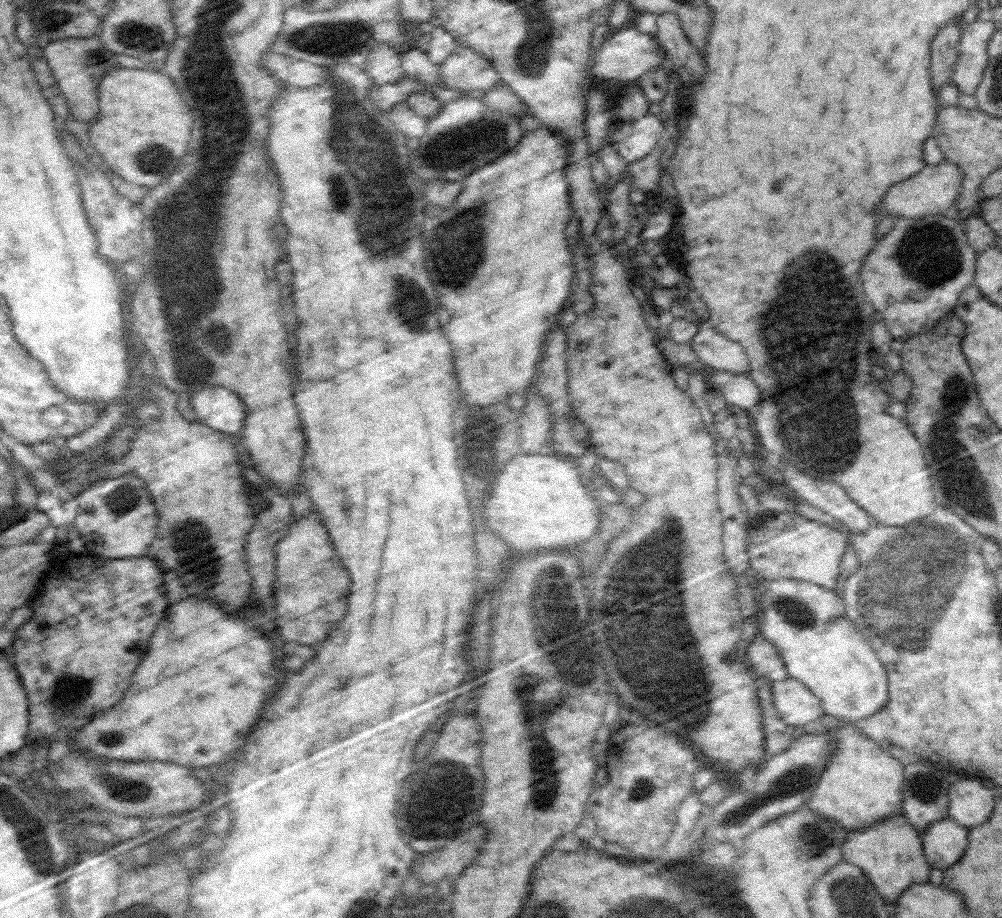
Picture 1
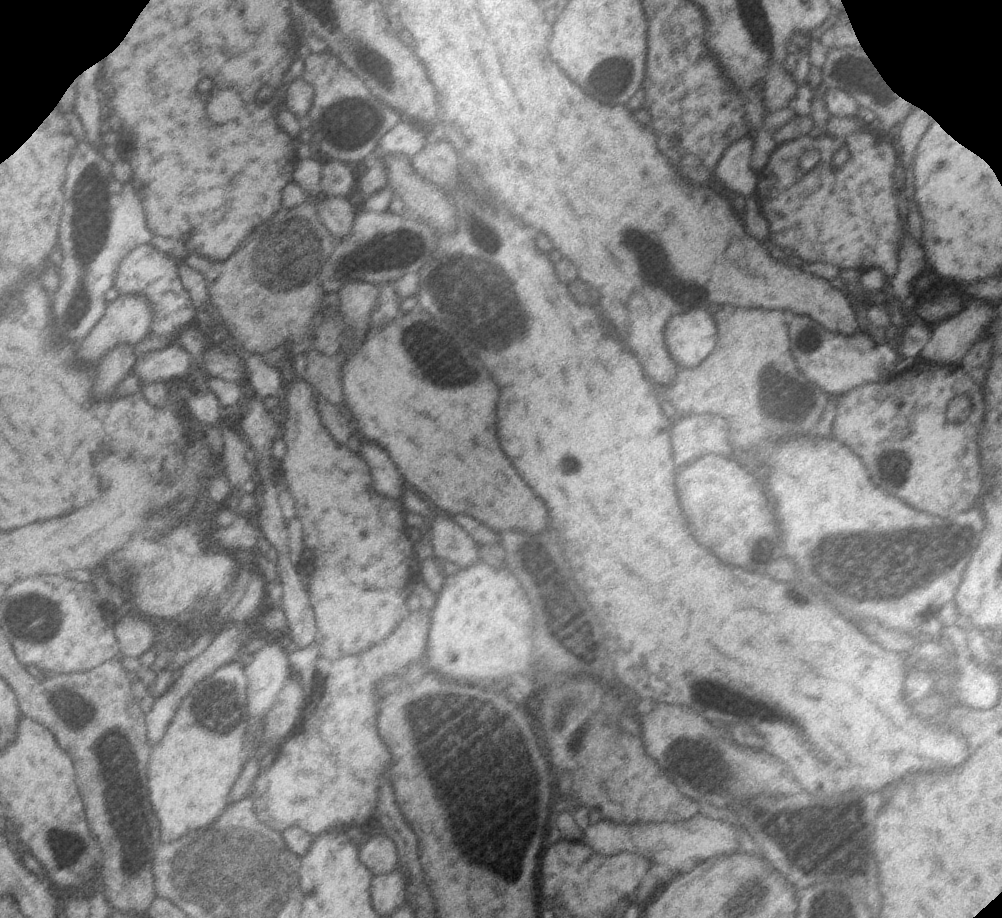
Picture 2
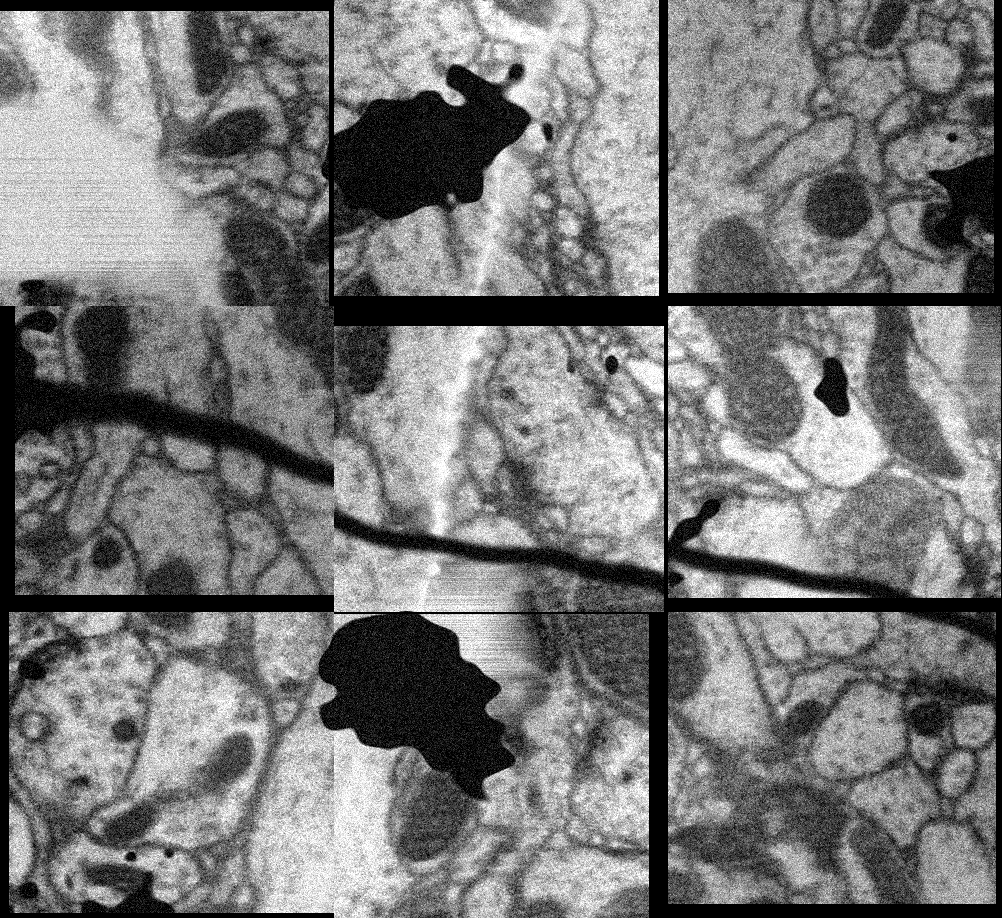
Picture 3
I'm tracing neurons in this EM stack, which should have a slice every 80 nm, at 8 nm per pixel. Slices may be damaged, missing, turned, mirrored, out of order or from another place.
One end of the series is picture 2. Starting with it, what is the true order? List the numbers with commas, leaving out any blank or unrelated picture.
2, 3, 1

